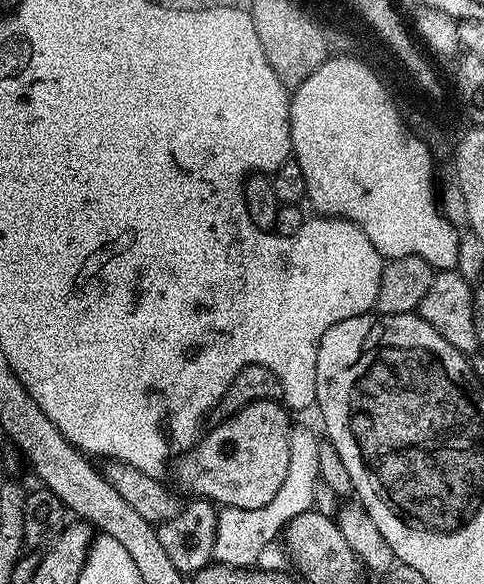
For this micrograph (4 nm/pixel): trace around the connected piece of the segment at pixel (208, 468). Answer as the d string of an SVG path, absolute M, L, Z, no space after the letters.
M258 400L217 424L198 440L193 449L195 469L189 481L189 487L194 491L192 494L220 506L243 510L271 503L290 463L293 434L290 412L279 401Z

